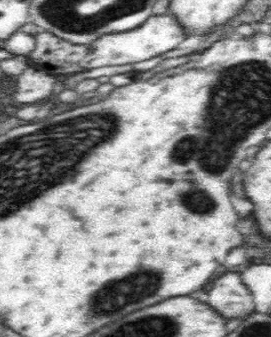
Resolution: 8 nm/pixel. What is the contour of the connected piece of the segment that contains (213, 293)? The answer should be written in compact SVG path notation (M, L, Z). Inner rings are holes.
M225 273L215 279L211 291L207 291L205 304L225 319L239 319L255 311L251 293L245 289L239 273Z

